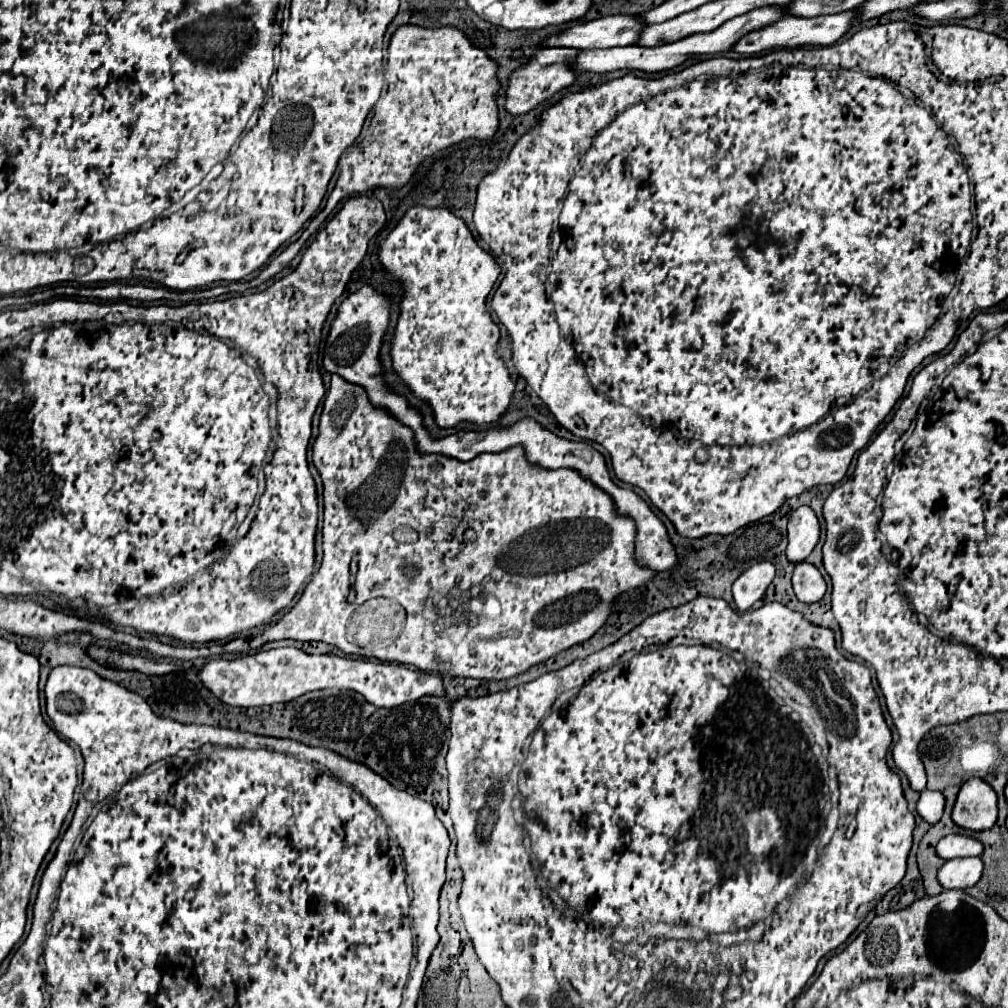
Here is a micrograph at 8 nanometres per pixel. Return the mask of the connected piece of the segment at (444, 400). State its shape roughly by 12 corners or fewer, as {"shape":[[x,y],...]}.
{"shape":[[447,208],[377,258],[403,288],[393,372],[439,428],[515,392],[485,300],[501,266]]}

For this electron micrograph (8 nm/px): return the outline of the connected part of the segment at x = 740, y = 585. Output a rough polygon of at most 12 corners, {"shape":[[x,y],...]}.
{"shape":[[759,562],[733,582],[735,608],[745,612],[775,578],[771,562]]}

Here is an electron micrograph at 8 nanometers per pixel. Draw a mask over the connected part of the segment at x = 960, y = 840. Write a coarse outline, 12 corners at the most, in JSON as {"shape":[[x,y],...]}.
{"shape":[[951,834],[937,842],[941,860],[981,856],[983,844],[971,836]]}

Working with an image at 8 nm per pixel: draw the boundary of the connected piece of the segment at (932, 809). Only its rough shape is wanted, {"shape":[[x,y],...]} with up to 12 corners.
{"shape":[[921,792],[915,810],[925,822],[939,822],[941,792]]}

